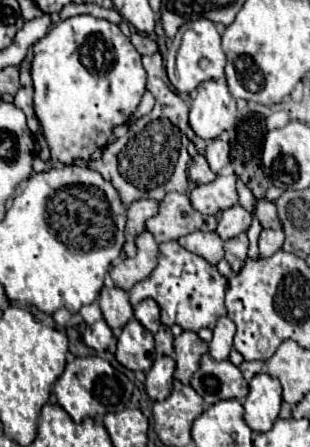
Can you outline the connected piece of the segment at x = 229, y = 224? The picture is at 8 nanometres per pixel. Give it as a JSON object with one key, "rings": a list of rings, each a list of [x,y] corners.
{"rings":[[[239,204],[217,214],[217,234],[223,240],[235,238],[237,234],[245,232],[249,226],[251,226],[251,214]]]}

